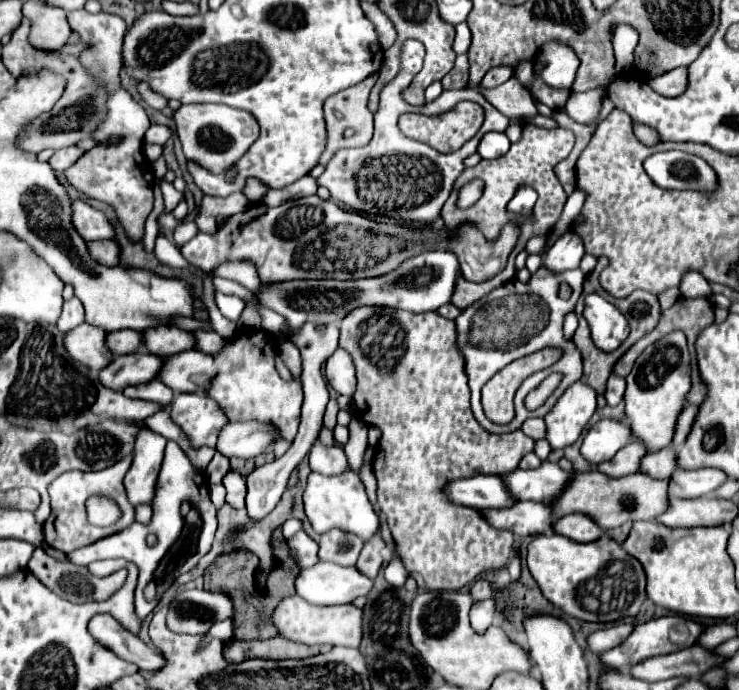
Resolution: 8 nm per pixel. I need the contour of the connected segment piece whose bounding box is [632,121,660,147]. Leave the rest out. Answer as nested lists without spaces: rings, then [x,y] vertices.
[[[634,121],[632,129],[634,129],[636,139],[638,139],[638,141],[642,141],[644,145],[648,145],[648,147],[656,145],[656,143],[658,143],[658,139],[660,139],[658,131],[654,131],[652,127],[648,127],[648,125],[644,125],[644,123],[636,123],[636,121]]]

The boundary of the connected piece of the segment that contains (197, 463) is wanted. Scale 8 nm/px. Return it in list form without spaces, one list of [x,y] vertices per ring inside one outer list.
[[[180,437],[180,447],[184,449],[184,453],[188,455],[188,459],[194,463],[194,467],[198,469],[198,471],[204,471],[206,469],[206,465],[210,463],[210,459],[214,457],[214,449],[202,449],[202,451],[192,451],[190,447],[188,447],[188,441],[184,441],[184,437]]]

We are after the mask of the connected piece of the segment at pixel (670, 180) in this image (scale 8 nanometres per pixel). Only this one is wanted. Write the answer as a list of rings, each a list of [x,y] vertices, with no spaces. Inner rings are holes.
[[[682,151],[654,153],[644,161],[644,169],[650,179],[662,189],[690,189],[702,193],[714,193],[718,189],[718,177],[696,155]]]

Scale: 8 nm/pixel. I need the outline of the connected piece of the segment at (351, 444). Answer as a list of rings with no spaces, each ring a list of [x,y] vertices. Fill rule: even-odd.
[[[352,417],[350,425],[348,425],[350,437],[348,437],[348,443],[344,445],[344,451],[346,451],[346,457],[350,459],[350,469],[352,471],[358,471],[360,465],[362,465],[362,453],[364,453],[364,449],[368,445],[368,441],[366,441],[368,429],[366,427],[368,425],[358,417]]]

